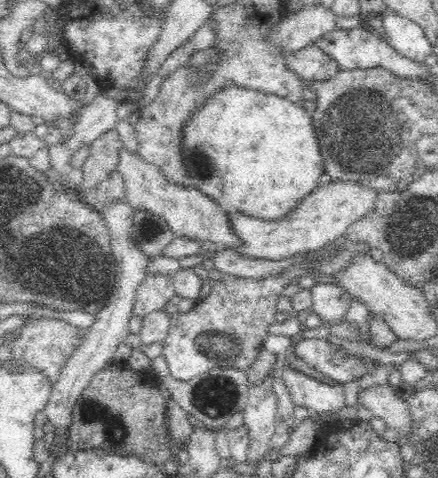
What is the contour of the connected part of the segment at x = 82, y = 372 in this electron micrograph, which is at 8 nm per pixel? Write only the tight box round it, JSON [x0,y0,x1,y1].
[46,202,148,454]

